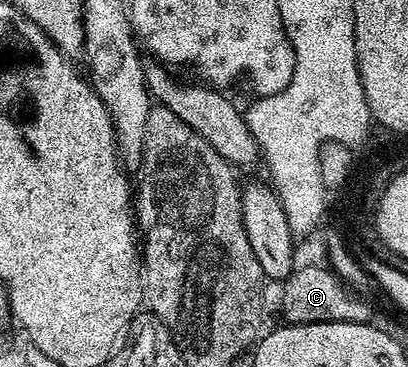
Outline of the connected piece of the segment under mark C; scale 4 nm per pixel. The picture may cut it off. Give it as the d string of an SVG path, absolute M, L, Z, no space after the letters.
M317 264L294 267L293 272L280 285L281 312L290 324L322 324L323 322L370 323L369 304L350 288L328 266Z

